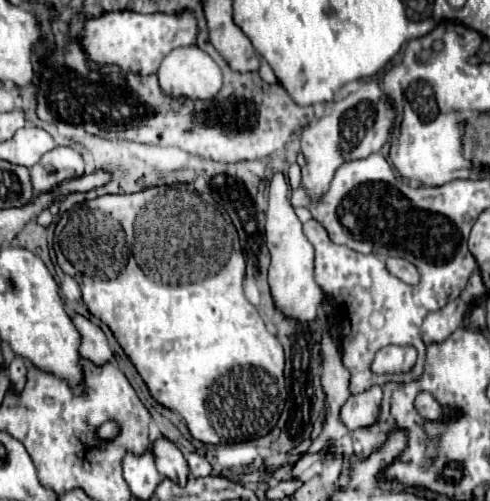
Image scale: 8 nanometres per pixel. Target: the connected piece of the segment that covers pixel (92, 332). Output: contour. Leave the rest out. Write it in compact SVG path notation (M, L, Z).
M73 315L73 323L81 335L79 343L79 355L93 361L95 365L103 365L105 361L113 361L113 351L109 349L105 333L93 325L83 315Z

